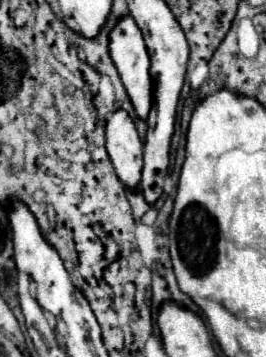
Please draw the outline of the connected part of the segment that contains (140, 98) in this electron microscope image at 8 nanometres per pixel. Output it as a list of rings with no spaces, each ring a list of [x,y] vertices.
[[[122,17],[120,23],[110,33],[110,55],[112,61],[120,73],[122,85],[126,87],[126,93],[134,105],[134,111],[138,119],[146,121],[150,109],[152,109],[152,77],[150,77],[150,57],[142,39],[140,29],[136,27],[136,21],[132,17]]]

